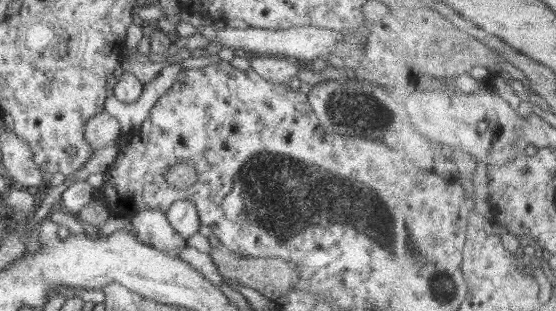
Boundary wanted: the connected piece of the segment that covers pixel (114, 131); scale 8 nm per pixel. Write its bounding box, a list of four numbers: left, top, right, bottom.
[84,109,121,150]

